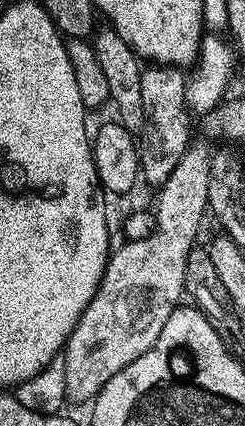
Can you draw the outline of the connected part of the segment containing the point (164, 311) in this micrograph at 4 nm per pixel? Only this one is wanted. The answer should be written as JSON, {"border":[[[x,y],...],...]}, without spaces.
{"border":[[[204,141],[190,144],[187,151],[178,161],[177,167],[170,173],[163,185],[159,186],[160,198],[154,206],[156,229],[148,238],[137,241],[125,240],[120,250],[113,252],[108,259],[108,266],[100,280],[94,299],[80,316],[80,321],[72,329],[68,343],[62,350],[62,360],[66,371],[66,395],[68,401],[85,401],[91,403],[96,396],[138,355],[152,349],[152,345],[162,335],[162,327],[166,327],[166,319],[181,304],[180,296],[185,296],[184,280],[186,279],[186,259],[197,244],[196,232],[200,229],[200,220],[204,212],[210,209],[208,204],[208,188],[210,187],[210,167],[212,166],[213,150],[208,149]]]}

